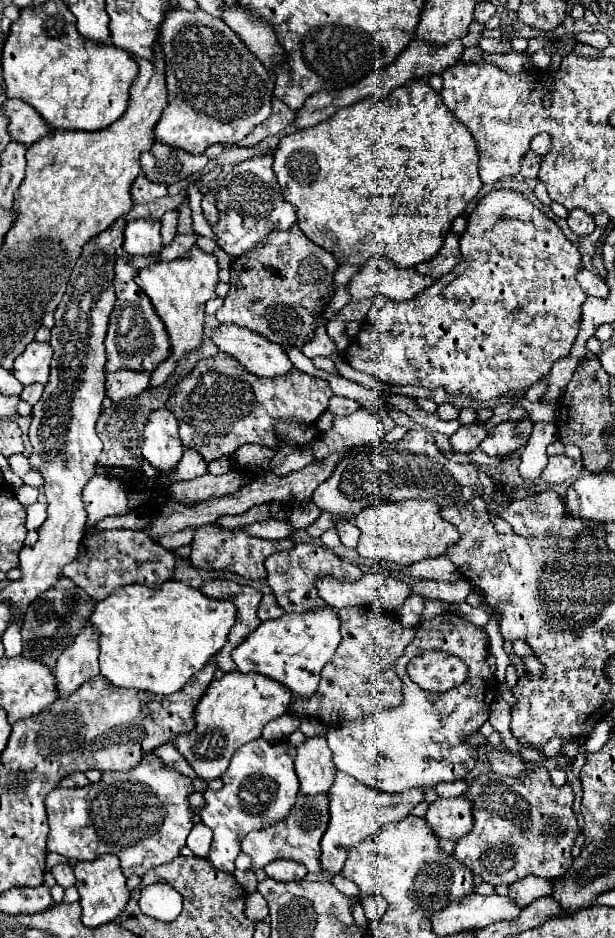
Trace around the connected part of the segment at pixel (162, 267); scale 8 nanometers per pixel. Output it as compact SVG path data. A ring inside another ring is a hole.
M192 247L182 259L176 261L160 261L154 265L148 265L140 269L134 275L134 281L138 287L150 297L152 307L156 309L158 317L162 319L170 343L172 353L166 361L162 361L154 373L152 373L152 387L162 385L176 369L176 363L182 359L182 355L202 347L204 341L204 305L206 301L216 297L216 285L218 285L218 263L214 255L206 255L200 249Z

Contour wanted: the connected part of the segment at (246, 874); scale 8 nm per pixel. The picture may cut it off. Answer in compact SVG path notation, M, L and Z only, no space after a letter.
M236 869L233 873L237 882L244 887L244 891L246 893L254 893L256 891L256 885L258 885L258 881L256 881L256 875L252 873L250 870L242 871Z

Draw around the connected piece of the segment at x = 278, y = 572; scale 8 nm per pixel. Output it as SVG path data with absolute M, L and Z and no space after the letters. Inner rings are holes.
M312 543L296 545L294 549L274 553L266 559L264 567L268 573L266 577L268 585L272 587L278 605L282 605L286 613L304 613L304 611L318 611L330 607L322 597L318 597L318 589L314 587L314 579L318 579L318 575L338 575L338 579L350 579L350 581L362 579L364 575L364 571L358 565L342 561L332 551L326 551Z

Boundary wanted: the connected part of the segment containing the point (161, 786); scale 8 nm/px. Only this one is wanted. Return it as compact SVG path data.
M154 753L144 755L140 765L128 773L106 771L102 773L102 779L98 783L90 783L80 789L58 787L46 797L46 813L50 825L46 851L58 853L66 859L78 859L78 861L92 861L100 853L114 853L120 859L124 877L132 877L132 875L144 877L146 871L176 859L180 855L180 847L186 845L186 837L194 827L192 811L188 805L188 795L192 791L194 791L192 779L170 769Z

